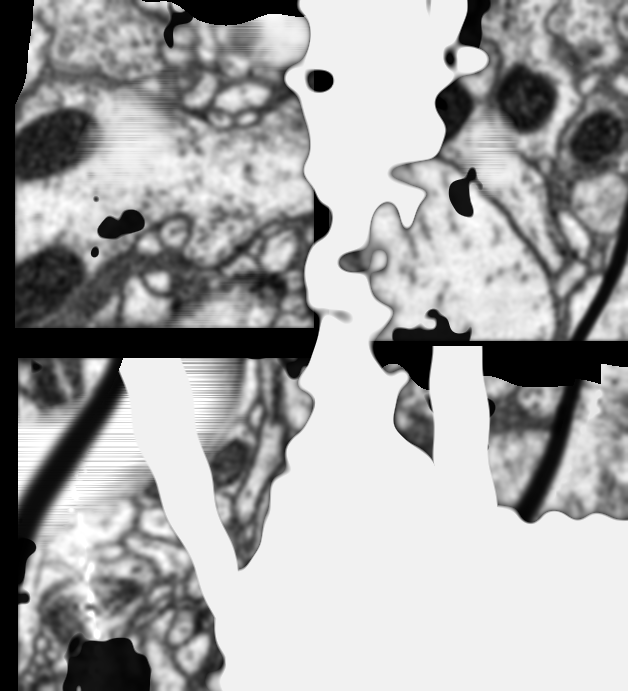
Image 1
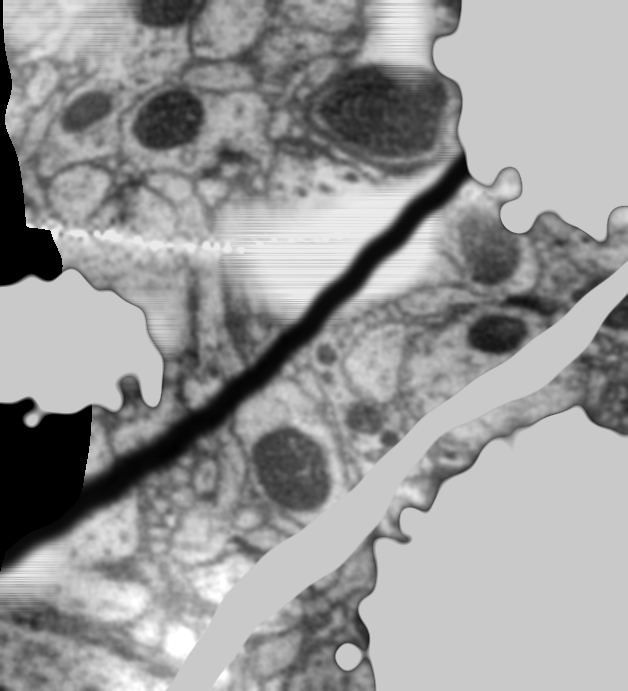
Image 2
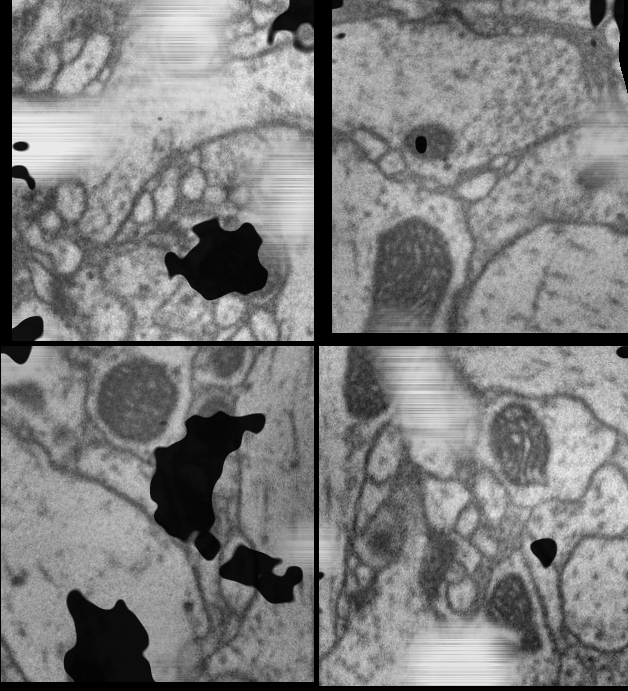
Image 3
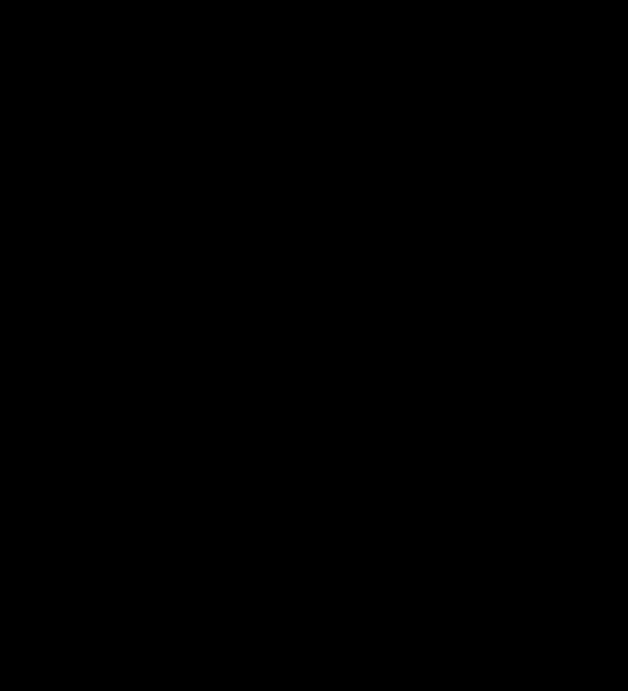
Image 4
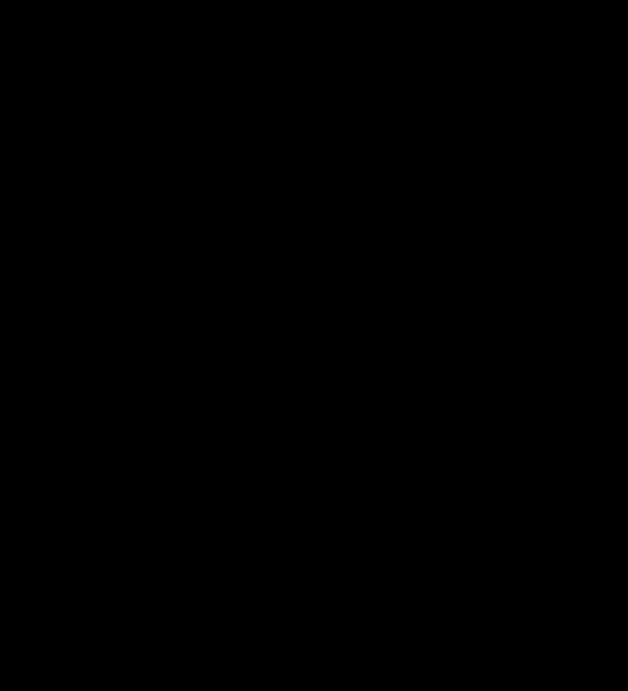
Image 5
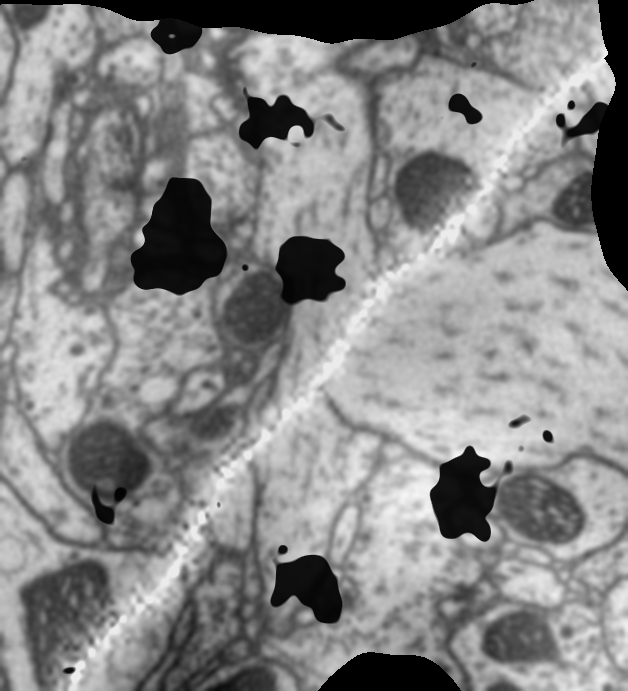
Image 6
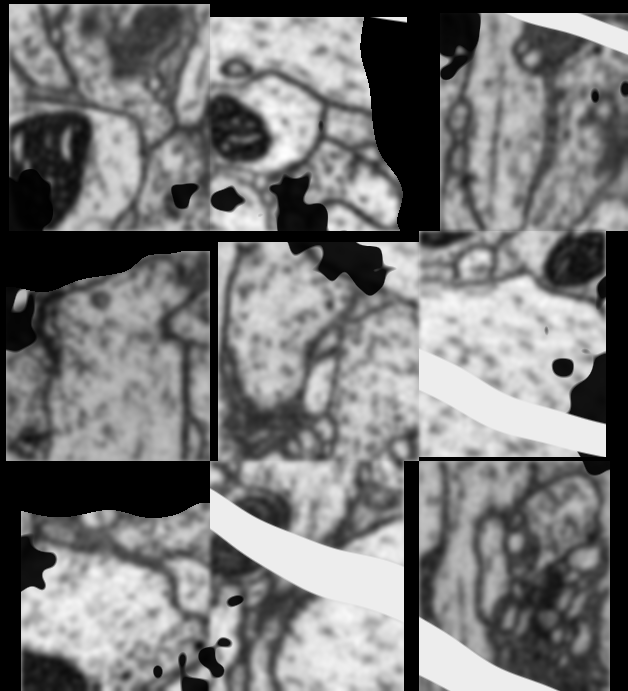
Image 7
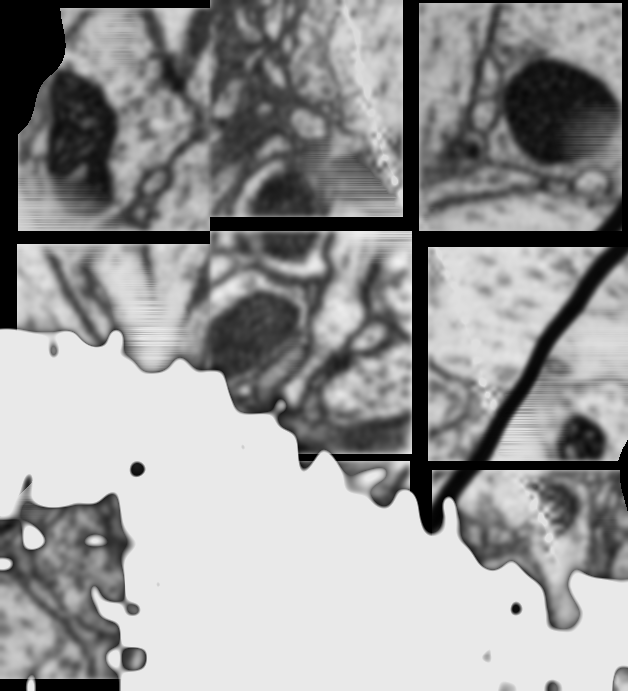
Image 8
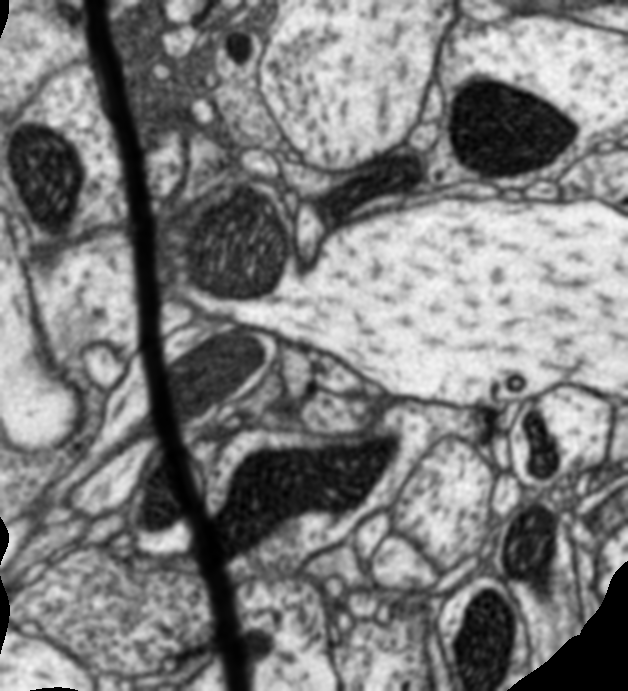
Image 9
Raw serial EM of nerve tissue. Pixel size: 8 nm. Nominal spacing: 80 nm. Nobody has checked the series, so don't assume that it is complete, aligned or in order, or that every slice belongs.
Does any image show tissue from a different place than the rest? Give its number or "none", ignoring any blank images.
2

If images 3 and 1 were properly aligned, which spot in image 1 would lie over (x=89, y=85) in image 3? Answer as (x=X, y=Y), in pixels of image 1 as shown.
(x=226, y=124)

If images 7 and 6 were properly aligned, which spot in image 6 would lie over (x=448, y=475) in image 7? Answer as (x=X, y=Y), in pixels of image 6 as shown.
(x=18, y=38)

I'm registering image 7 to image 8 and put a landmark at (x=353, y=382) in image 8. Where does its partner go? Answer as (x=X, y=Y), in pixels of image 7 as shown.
(x=250, y=297)

